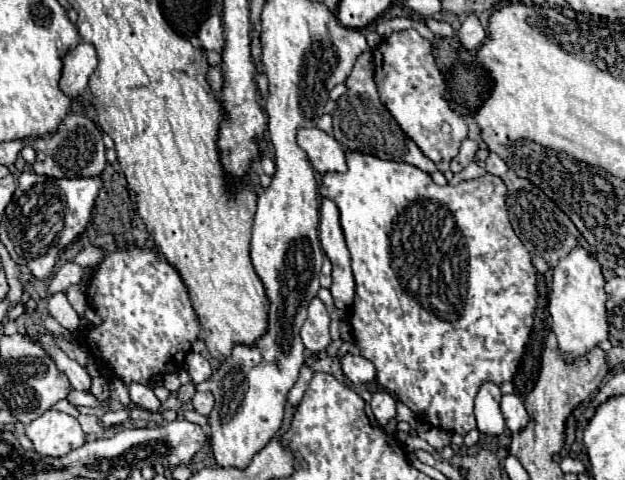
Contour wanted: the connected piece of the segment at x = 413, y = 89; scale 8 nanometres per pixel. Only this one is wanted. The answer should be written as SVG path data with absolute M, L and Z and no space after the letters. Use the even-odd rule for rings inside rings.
M417 30L393 32L377 46L373 60L379 98L401 126L401 130L433 162L449 162L455 158L461 140L467 138L467 124L459 114L451 110L445 100L445 82L435 64L431 42L425 40Z

